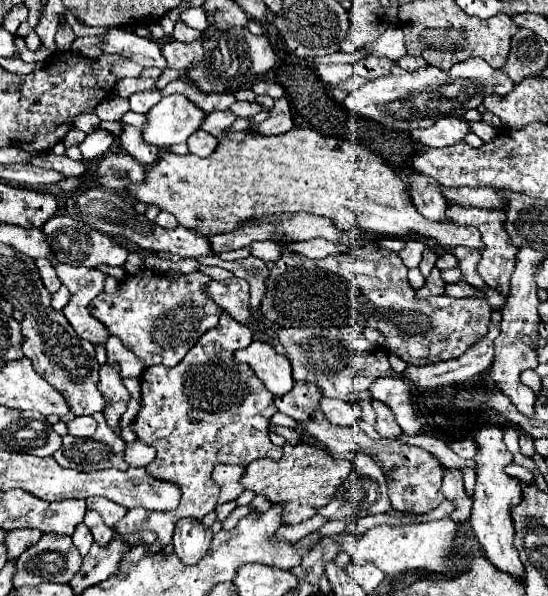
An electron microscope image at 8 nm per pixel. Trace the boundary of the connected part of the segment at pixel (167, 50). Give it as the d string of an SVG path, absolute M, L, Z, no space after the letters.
M203 39L195 41L193 45L189 43L177 43L177 41L169 41L161 45L161 53L167 61L167 67L163 69L161 77L157 79L155 87L161 89L167 83L179 79L187 69L193 69L197 63L201 63L203 59L203 47L201 47Z

